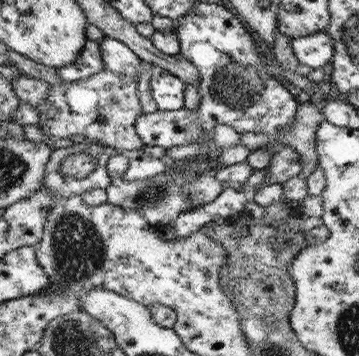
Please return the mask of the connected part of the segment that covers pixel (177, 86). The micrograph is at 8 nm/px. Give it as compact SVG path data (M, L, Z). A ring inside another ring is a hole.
M150 66L150 94L158 109L164 111L184 112L185 82L166 68Z

